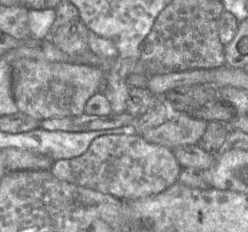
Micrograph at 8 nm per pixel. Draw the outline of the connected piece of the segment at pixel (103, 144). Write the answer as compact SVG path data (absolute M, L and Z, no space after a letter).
M104 135L95 138L84 154L54 161L49 171L60 180L128 200L144 198L166 190L177 182L181 166L171 149L149 143L141 135Z

